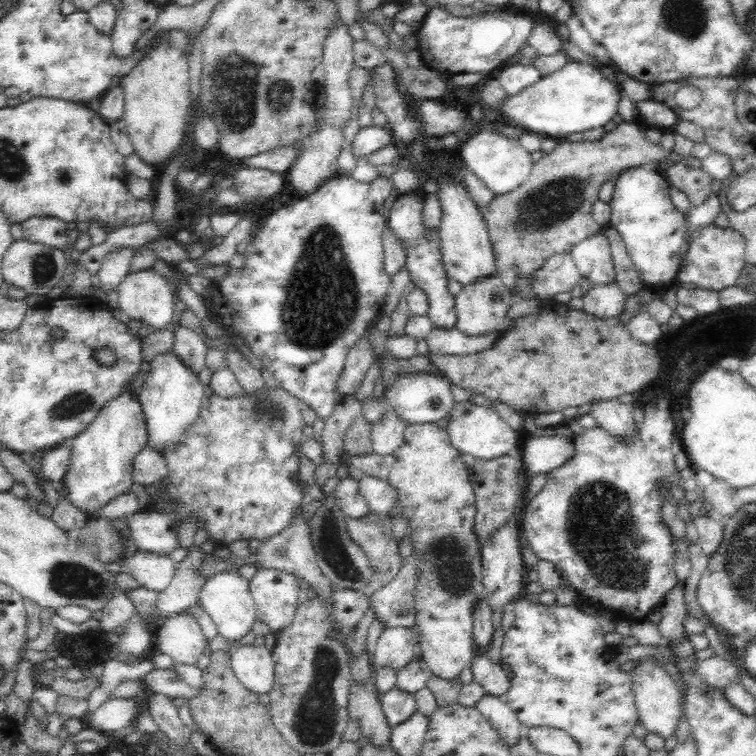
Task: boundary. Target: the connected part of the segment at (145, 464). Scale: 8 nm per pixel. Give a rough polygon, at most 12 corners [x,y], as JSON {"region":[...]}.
{"region":[[147,446],[135,457],[136,484],[158,488],[168,476],[162,455]]}

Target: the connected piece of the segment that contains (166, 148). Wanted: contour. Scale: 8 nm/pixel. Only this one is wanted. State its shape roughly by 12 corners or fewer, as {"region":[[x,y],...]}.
{"region":[[158,44],[121,77],[134,153],[157,169],[185,135],[187,57]]}

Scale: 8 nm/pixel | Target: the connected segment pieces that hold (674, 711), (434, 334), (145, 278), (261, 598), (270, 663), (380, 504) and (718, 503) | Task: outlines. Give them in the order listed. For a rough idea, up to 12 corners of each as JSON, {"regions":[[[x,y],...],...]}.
{"regions":[[[650,658],[632,670],[641,726],[665,741],[683,715],[674,678]],[[433,327],[429,353],[457,356],[493,348],[501,333],[462,335],[455,327]],[[152,267],[128,271],[119,309],[155,330],[172,321],[174,287]],[[258,568],[256,618],[277,635],[299,606],[292,573]],[[231,643],[234,676],[261,695],[273,685],[275,664],[264,645]],[[357,475],[371,512],[388,515],[398,489],[376,476]],[[692,466],[703,498],[722,516],[736,514],[726,482]]]}

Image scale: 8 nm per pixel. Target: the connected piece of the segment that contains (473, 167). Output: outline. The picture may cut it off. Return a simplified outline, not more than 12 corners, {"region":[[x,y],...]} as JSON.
{"region":[[478,132],[454,152],[501,195],[530,176],[531,154],[516,138]]}

